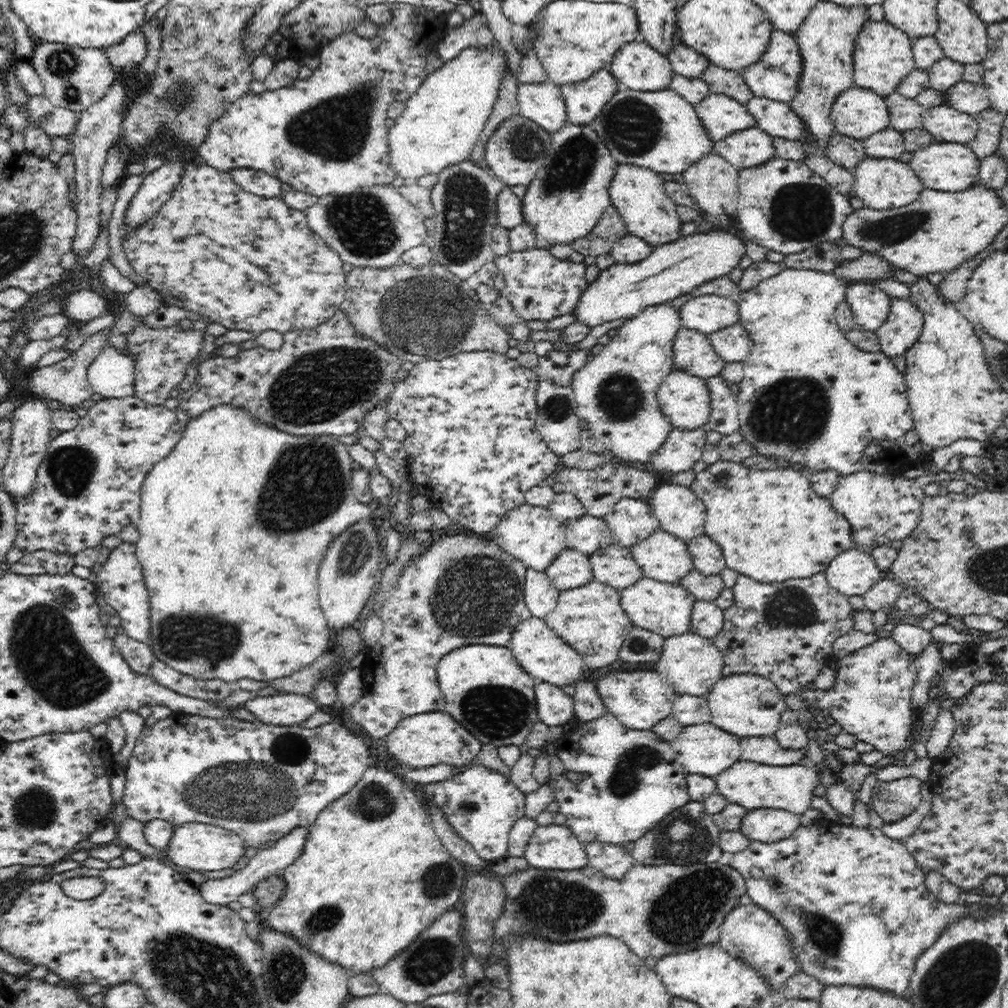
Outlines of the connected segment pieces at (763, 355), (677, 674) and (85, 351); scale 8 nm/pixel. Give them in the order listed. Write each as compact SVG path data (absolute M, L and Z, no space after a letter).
M784 268L780 274L777 274L776 276L771 276L770 278L767 278L766 280L763 280L758 284L758 286L755 286L752 288L752 290L742 290L738 291L736 295L732 296L732 301L736 303L738 306L739 311L739 323L746 329L746 332L750 333L750 340L751 340L751 346L749 349L748 356L742 361L744 365L744 376L742 377L742 380L738 383L738 393L735 394L735 397L738 401L738 416L739 416L739 430L740 433L742 433L742 437L746 439L746 442L750 443L752 445L753 450L756 451L758 455L762 455L763 457L766 457L768 459L772 460L784 460L786 461L786 466L783 468L788 469L794 469L794 471L800 471L804 474L810 475L813 472L816 471L827 471L827 470L834 470L840 474L840 476L846 476L849 474L854 474L855 472L860 471L870 471L871 473L878 474L878 475L890 475L890 472L895 472L896 475L898 475L898 472L900 471L900 468L889 468L886 465L890 464L890 460L892 458L892 455L894 455L894 450L901 450L904 451L908 456L908 467L917 465L917 464L926 464L927 460L930 458L930 451L936 451L938 448L934 448L933 450L928 449L923 442L920 440L920 437L918 436L918 433L916 432L916 427L914 426L913 421L913 414L911 413L911 408L909 405L909 398L907 395L907 386L905 383L905 376L900 372L898 367L896 367L892 363L892 359L889 356L886 356L881 350L877 353L871 353L866 352L863 350L860 350L855 344L852 344L850 342L850 339L847 337L847 333L845 333L840 327L836 319L836 308L838 307L838 304L842 302L842 300L845 300L846 298L846 291L847 288L842 284L842 280L839 279L835 273L825 273L822 271L817 270L804 270L804 269L788 269Z
M692 631L665 638L662 655L655 666L655 672L662 675L676 694L693 696L706 696L706 692L724 677L723 669L723 655L719 648L709 638Z
M105 329L86 336L82 346L65 360L46 367L33 367L29 374L29 389L45 399L58 400L63 405L67 404L69 408L76 409L78 404L88 400L95 393L94 387L88 382L87 370L100 353L110 347L108 346L109 332L110 329Z

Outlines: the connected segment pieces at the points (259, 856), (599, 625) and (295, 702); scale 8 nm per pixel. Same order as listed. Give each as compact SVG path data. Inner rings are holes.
M298 827L272 844L250 852L249 861L242 869L224 878L208 879L207 882L200 885L198 889L202 899L208 904L227 906L230 902L236 901L242 894L250 893L250 890L262 878L266 878L266 876L270 876L270 874L274 874L277 871L282 872L286 866L290 866L298 858L299 854L302 854L306 834L308 834L308 827Z
M593 579L584 586L563 590L554 610L545 618L545 623L574 650L578 650L587 669L599 669L618 660L618 650L632 626L620 608L620 596L614 588Z
M292 693L256 697L245 703L246 710L250 710L259 722L275 726L300 725L319 707L311 695Z

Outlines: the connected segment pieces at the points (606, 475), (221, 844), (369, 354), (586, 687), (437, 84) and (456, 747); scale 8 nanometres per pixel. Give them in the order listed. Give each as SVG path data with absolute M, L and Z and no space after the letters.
M610 461L596 470L561 466L557 473L556 480L560 481L564 490L574 494L584 505L586 514L594 517L606 516L620 498L648 499L652 493L652 488L656 486L654 473L650 474L650 472L634 469L633 467L627 468L616 461Z
M184 822L180 826L173 827L170 840L163 851L167 862L198 872L232 868L243 855L249 853L241 836L222 827L202 822Z
M339 309L330 320L320 326L283 333L283 345L278 350L262 346L238 351L236 356L212 356L199 359L197 378L188 390L175 394L180 409L196 418L218 405L242 407L252 421L270 425L282 432L306 435L350 436L363 424L364 416L375 407L384 405L395 386L396 372L403 360L371 338L360 334L348 315Z
M582 679L574 687L576 690L572 694L572 701L575 718L580 724L601 718L607 712L596 685Z
M497 45L482 51L476 47L463 50L454 60L445 62L435 72L425 76L424 82L407 101L400 118L387 133L388 164L397 177L407 183L416 183L422 176L438 175L448 166L470 158L473 146L478 142L486 121L493 110L500 86L500 78L506 68L506 57Z
M445 711L418 714L406 718L383 739L388 752L399 763L410 768L426 768L442 762L454 766L473 764L476 762L476 754L481 747L481 742Z

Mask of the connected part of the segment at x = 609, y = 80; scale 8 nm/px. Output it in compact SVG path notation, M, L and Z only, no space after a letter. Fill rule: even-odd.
M608 68L600 69L585 81L560 86L566 107L566 122L586 126L621 87Z

